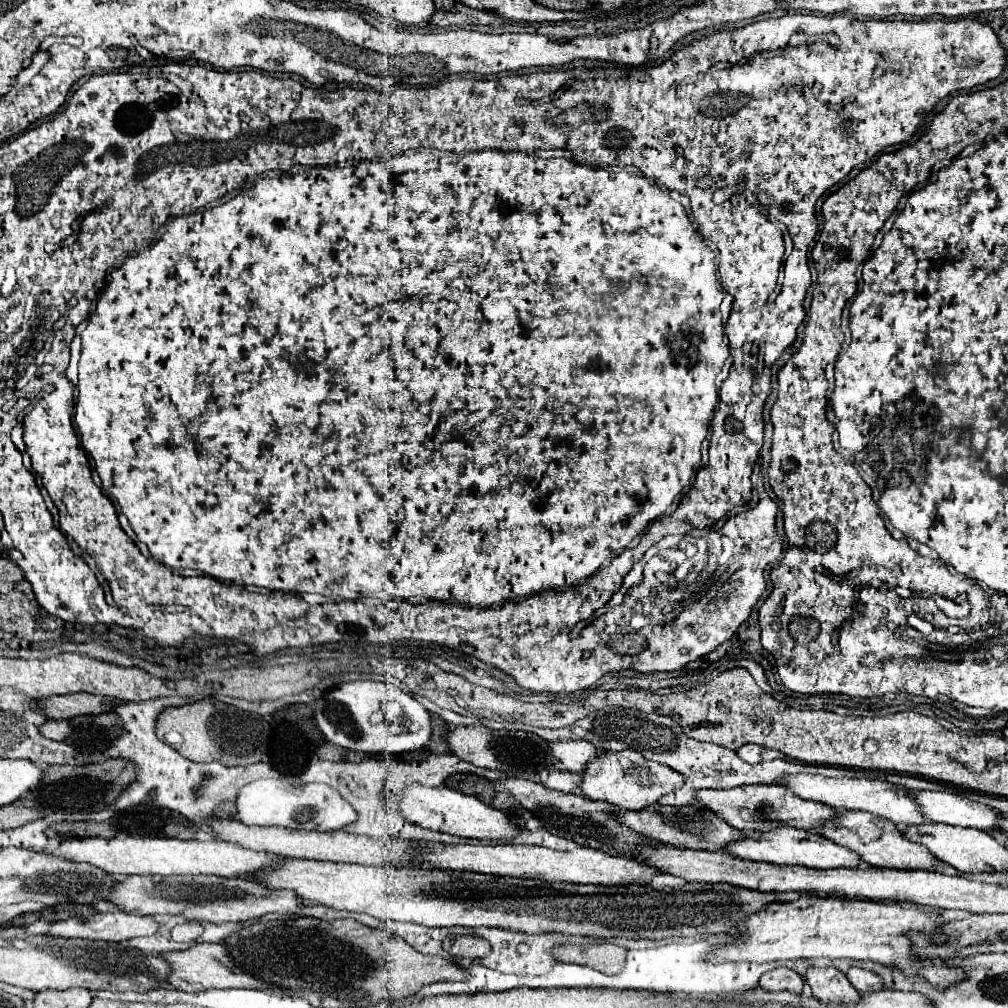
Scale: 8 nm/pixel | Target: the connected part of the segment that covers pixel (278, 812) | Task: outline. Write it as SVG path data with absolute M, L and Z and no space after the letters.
M274 778L246 784L238 792L236 808L238 808L236 818L248 826L284 826L284 828L300 828L300 830L334 832L358 820L352 804L348 804L348 800L344 800L340 792L336 792L332 786L328 784L294 786Z

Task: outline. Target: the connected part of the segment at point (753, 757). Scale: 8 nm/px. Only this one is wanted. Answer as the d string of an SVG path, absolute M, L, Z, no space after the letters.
M746 744L746 746L742 746L740 750L738 750L738 756L742 758L742 760L746 760L746 762L750 762L750 764L758 764L760 760L764 760L764 758L780 758L782 754L778 754L778 752L766 752L766 748L760 748L760 746L756 746L756 744Z

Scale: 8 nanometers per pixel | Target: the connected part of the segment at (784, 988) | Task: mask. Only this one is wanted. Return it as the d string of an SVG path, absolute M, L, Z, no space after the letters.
M784 966L774 968L760 978L760 988L764 988L766 992L798 992L800 994L802 986L804 986L804 980L796 972Z

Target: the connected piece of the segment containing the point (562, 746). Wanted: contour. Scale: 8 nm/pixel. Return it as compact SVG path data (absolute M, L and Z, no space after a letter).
M566 740L552 744L554 754L554 766L558 770L566 772L578 772L582 774L588 760L594 760L598 756L596 748L586 740Z

